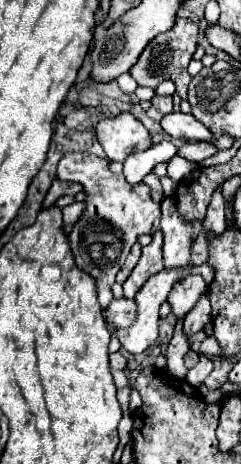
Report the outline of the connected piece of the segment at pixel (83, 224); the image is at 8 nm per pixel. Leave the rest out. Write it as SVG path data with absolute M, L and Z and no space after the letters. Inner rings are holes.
M74 152L62 156L58 164L58 178L80 182L86 190L86 210L70 232L70 246L76 264L96 278L98 284L114 284L132 244L140 234L150 234L154 220L160 220L160 204L152 200L150 186L128 184L122 174L112 174L108 160L90 152Z

